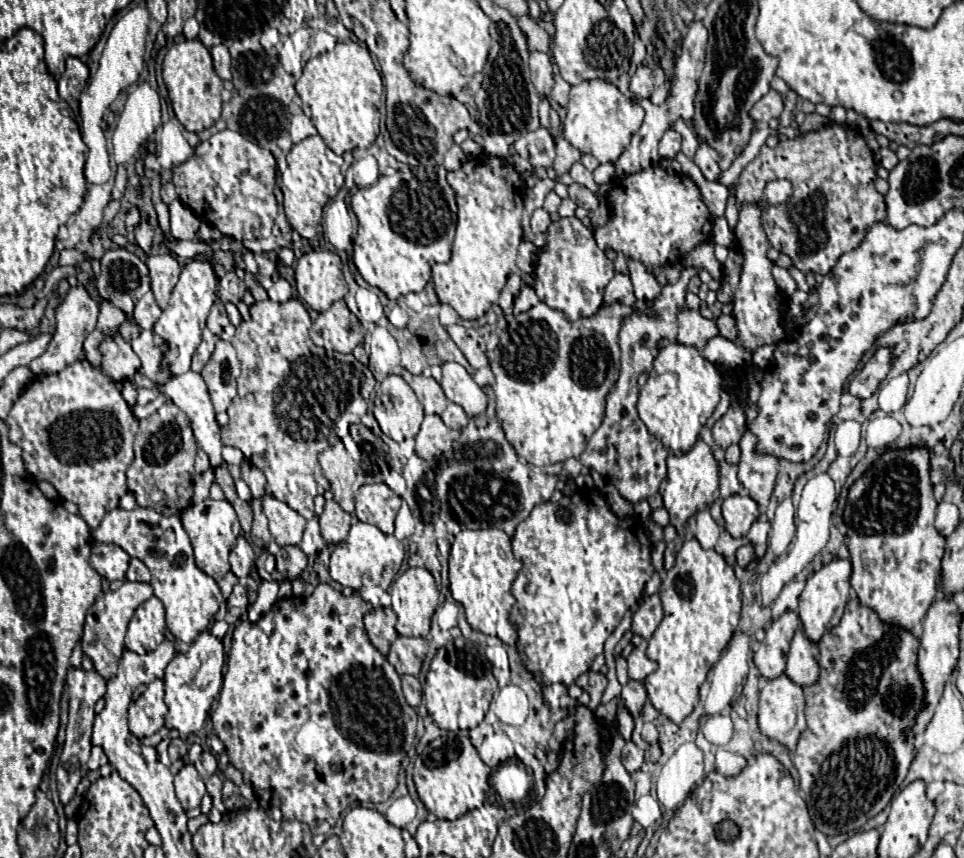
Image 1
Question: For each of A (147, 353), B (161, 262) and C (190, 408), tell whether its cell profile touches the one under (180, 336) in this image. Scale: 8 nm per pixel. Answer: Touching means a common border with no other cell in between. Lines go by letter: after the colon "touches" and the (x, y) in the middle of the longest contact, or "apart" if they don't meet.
A: touches (162, 353)
B: touches (173, 289)
C: touches (179, 374)

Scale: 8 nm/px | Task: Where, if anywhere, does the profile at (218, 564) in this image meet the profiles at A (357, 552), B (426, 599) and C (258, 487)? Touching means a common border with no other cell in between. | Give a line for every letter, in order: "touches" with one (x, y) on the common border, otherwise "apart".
A: apart
B: apart
C: apart

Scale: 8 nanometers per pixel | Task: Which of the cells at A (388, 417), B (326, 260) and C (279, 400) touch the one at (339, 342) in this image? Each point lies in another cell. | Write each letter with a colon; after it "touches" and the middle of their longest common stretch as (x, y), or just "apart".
A: apart
B: touches (329, 306)
C: touches (309, 334)

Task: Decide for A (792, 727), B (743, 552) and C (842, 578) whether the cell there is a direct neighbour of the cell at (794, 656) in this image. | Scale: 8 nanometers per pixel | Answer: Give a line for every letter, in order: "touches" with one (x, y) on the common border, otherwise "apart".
A: touches (792, 681)
B: apart
C: touches (807, 635)

